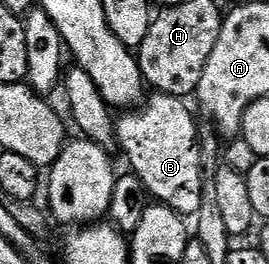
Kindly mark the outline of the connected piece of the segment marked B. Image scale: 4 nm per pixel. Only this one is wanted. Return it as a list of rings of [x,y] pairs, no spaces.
[[[163,92],[151,95],[137,110],[130,110],[126,116],[117,121],[116,144],[126,155],[126,160],[131,164],[133,175],[144,182],[151,197],[159,204],[167,204],[176,210],[183,218],[197,217],[202,201],[204,177],[202,175],[202,146],[200,143],[200,124],[194,121],[190,108],[181,96],[169,96]]]

